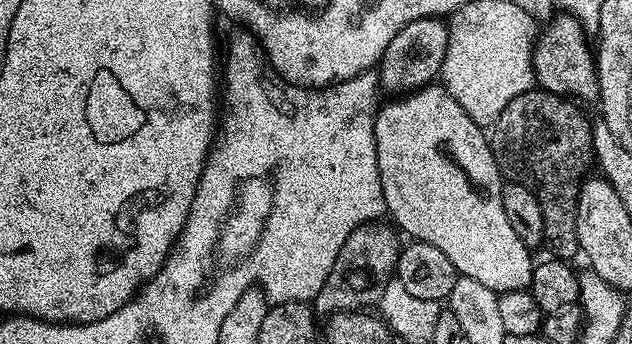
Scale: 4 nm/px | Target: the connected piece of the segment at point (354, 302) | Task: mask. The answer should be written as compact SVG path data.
M366 222L351 234L347 234L347 242L339 246L339 258L335 258L335 266L331 266L331 274L327 274L327 282L323 282L319 294L311 301L311 307L318 317L328 318L337 312L365 310L378 303L379 282L384 282L394 275L397 256L403 247L398 229L386 224Z

